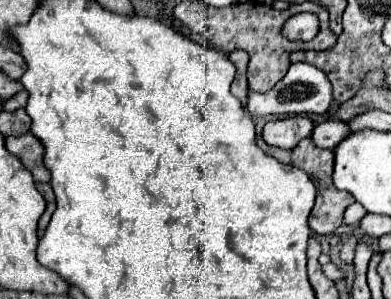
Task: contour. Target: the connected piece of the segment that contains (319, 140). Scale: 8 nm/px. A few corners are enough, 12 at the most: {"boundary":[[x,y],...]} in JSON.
{"boundary":[[329,118],[313,126],[311,140],[319,148],[335,148],[351,130]]}

